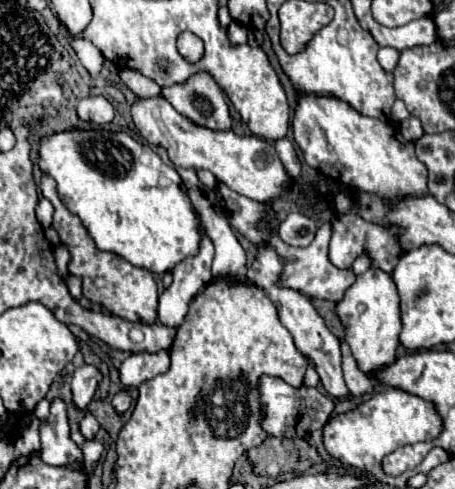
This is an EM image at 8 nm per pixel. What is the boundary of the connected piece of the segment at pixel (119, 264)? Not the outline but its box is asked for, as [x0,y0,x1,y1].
[40,175,157,324]

